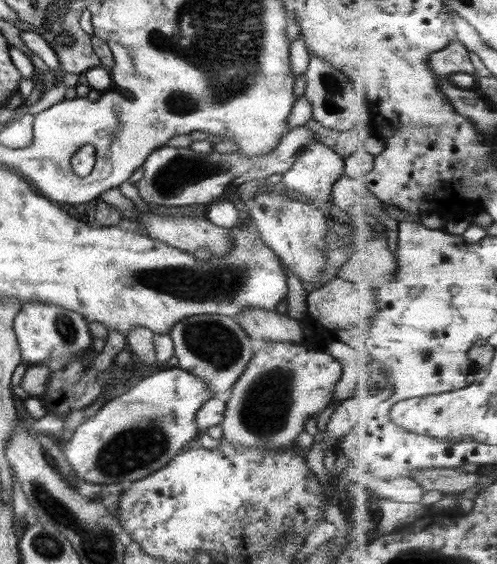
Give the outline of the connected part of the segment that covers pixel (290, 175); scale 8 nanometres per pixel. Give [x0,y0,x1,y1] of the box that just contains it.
[283,142,344,218]

